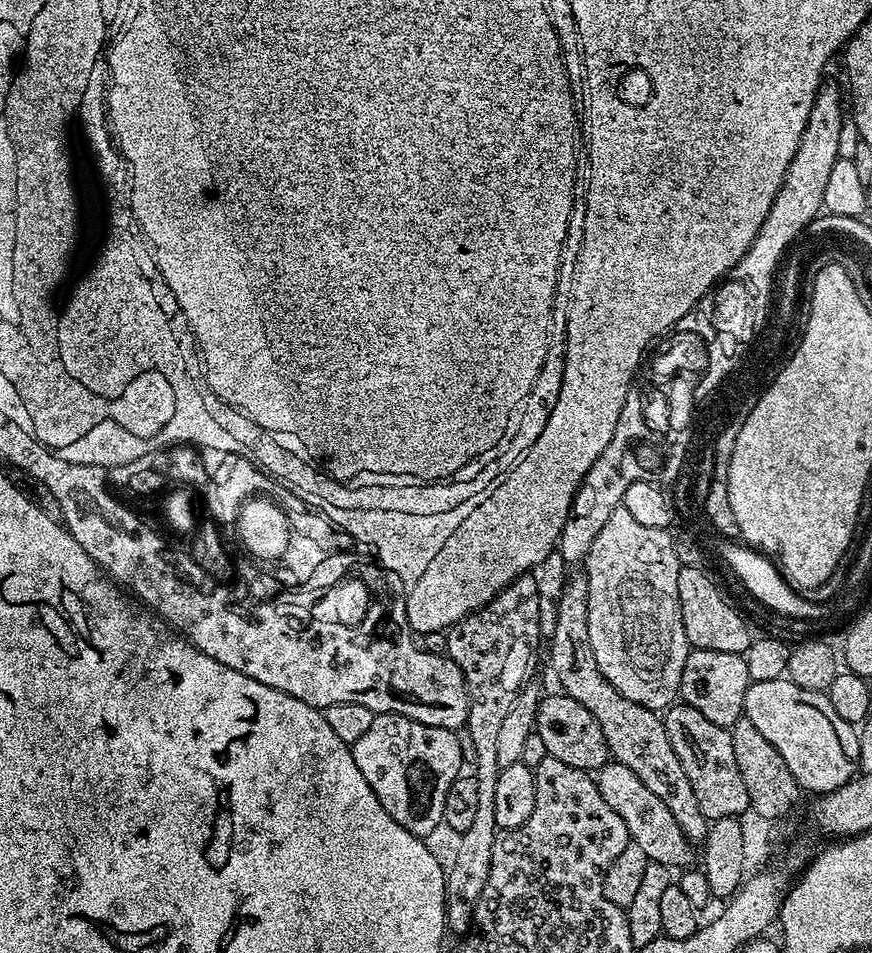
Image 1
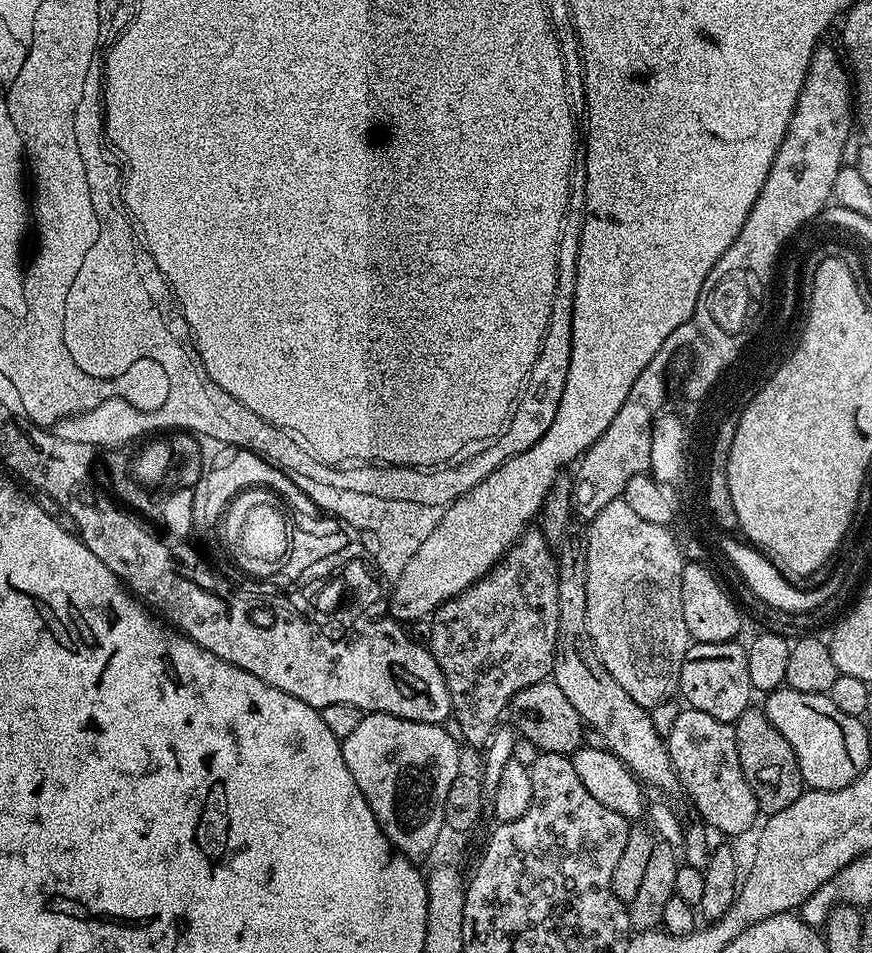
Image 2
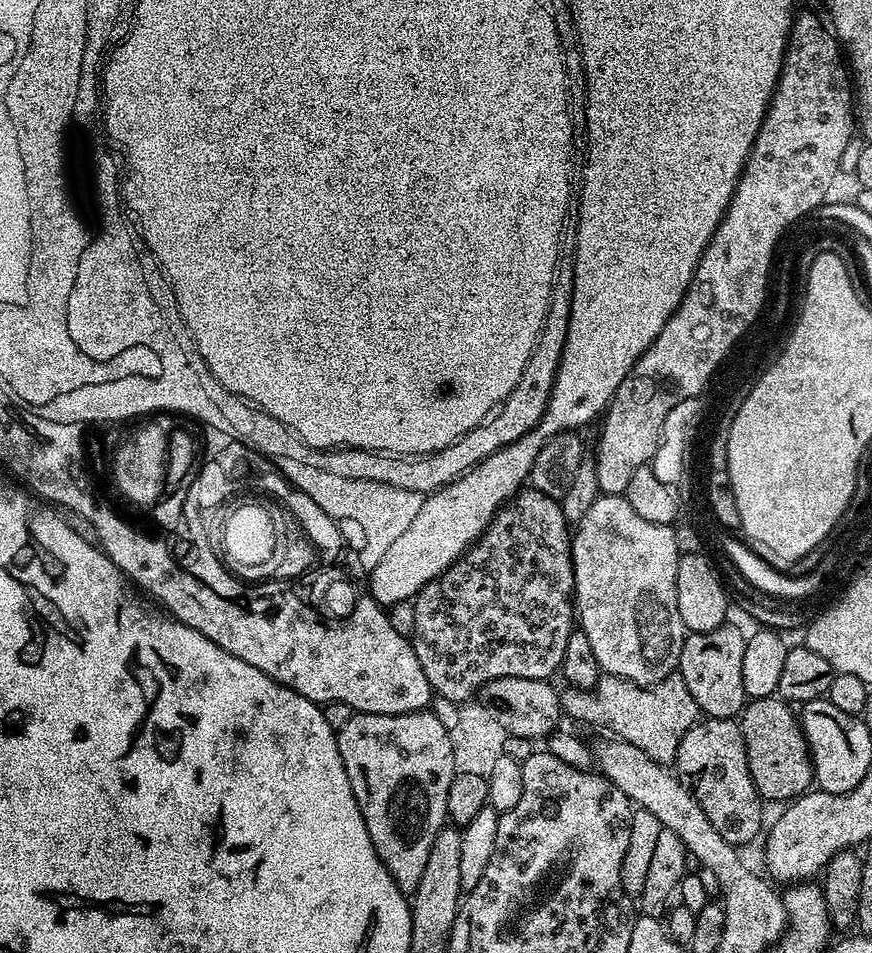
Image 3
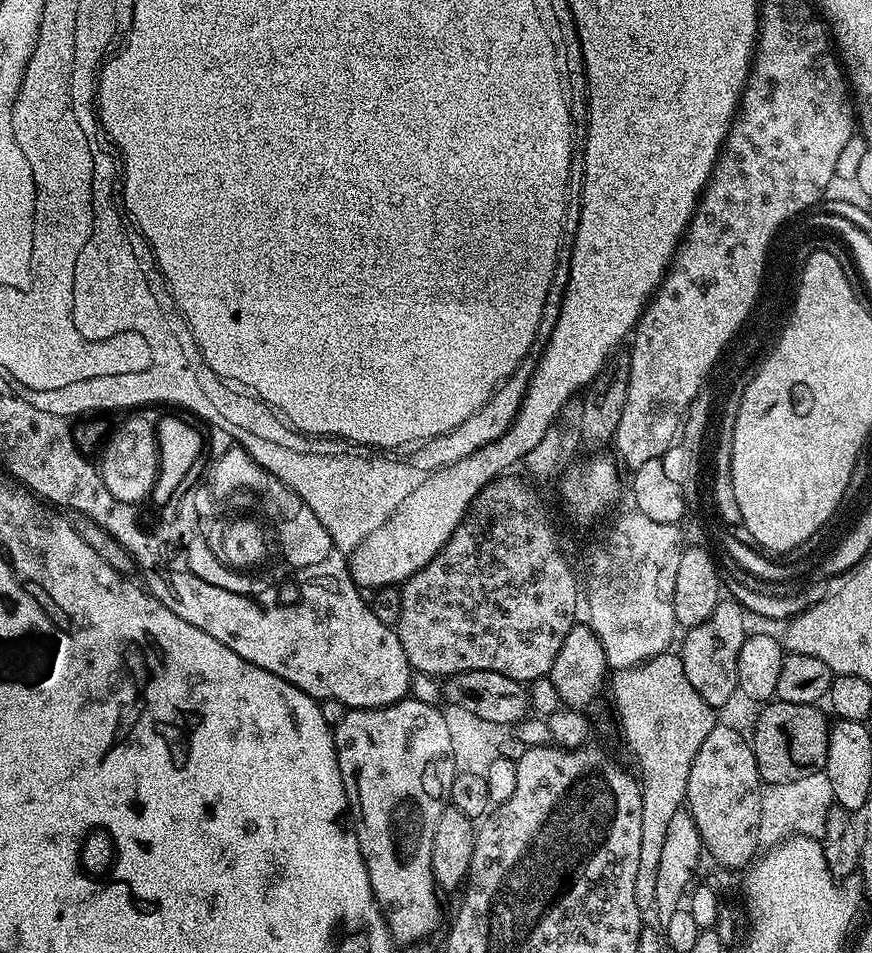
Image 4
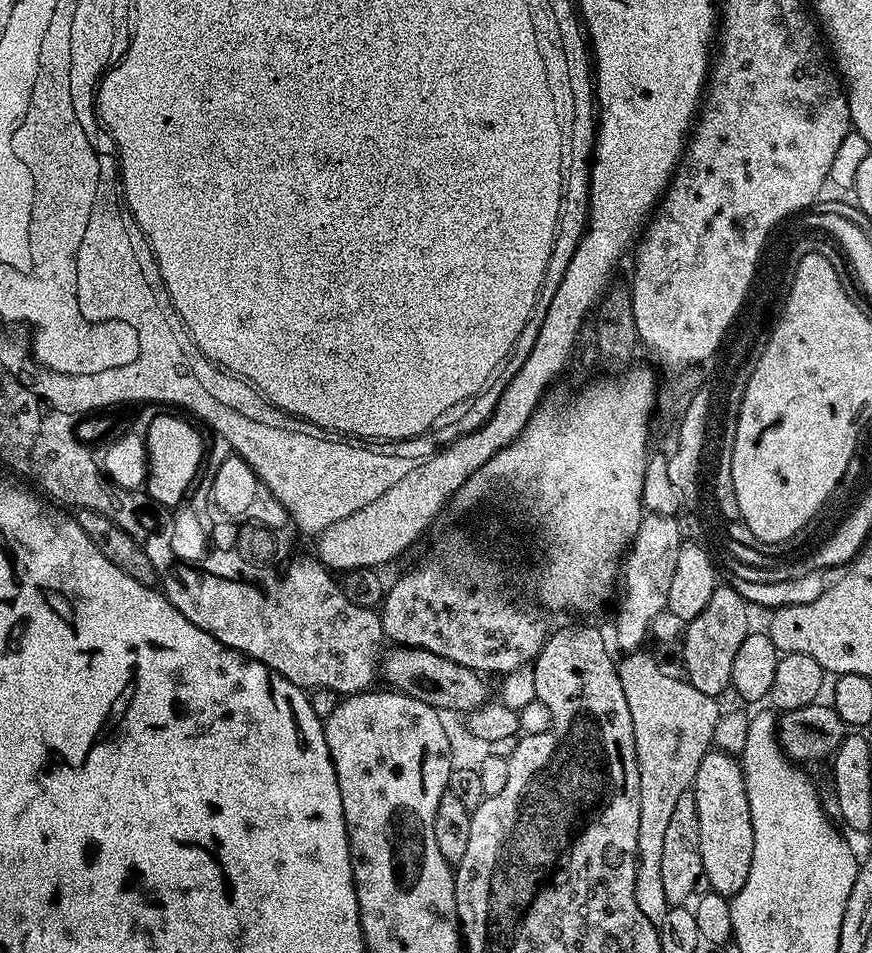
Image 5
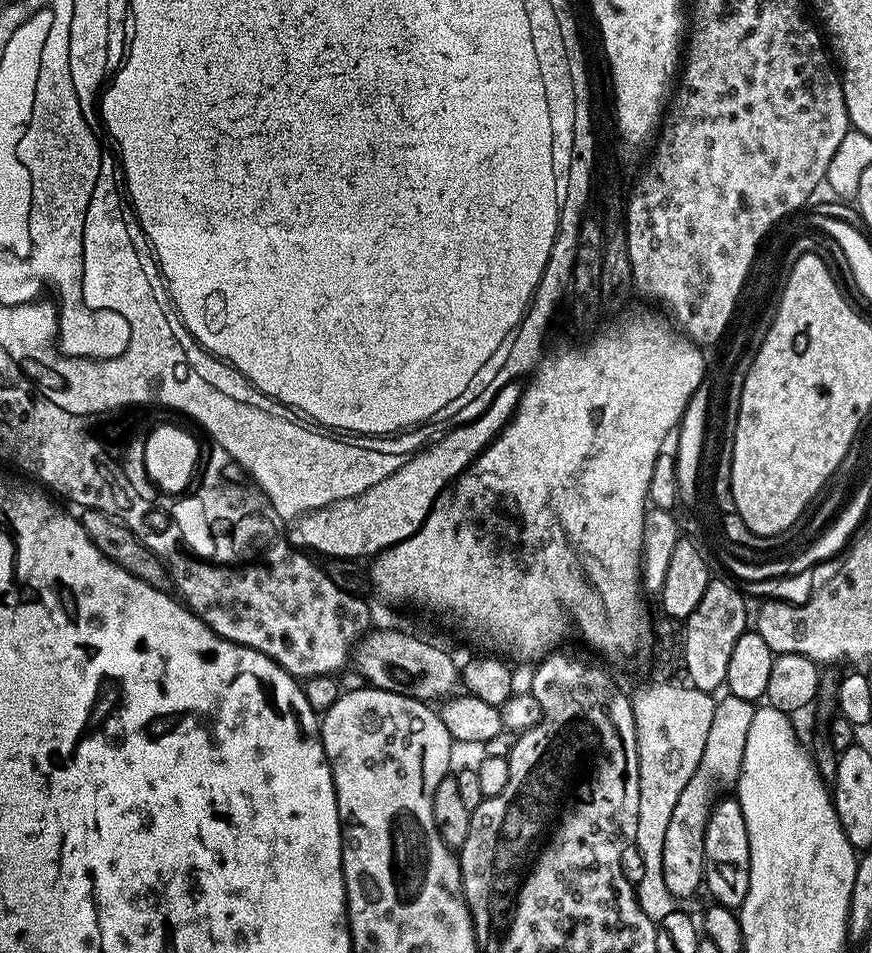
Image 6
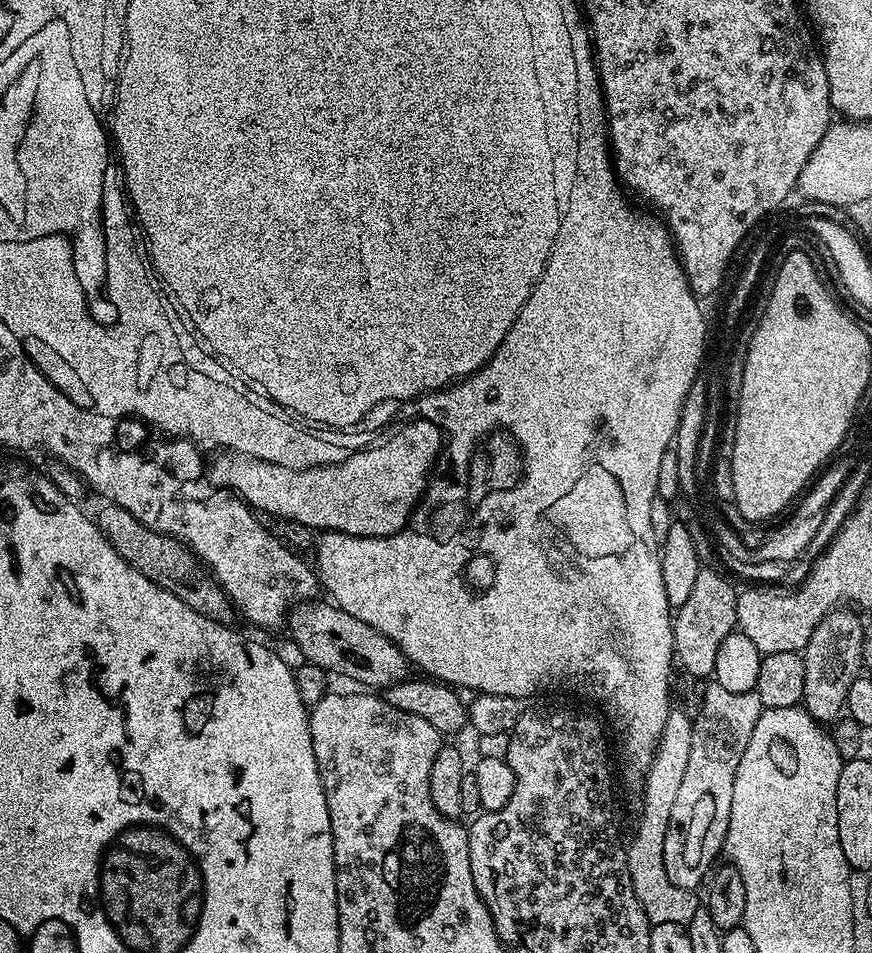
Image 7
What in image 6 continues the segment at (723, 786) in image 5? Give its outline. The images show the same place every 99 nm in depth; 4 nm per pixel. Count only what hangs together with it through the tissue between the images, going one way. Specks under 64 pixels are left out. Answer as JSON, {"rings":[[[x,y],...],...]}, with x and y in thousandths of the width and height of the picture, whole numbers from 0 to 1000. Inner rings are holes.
{"rings":[[[843,837],[829,839],[818,847],[817,857],[812,859],[807,885],[807,928],[810,936],[812,932],[825,952],[846,955],[860,934],[860,890],[849,843]]]}

